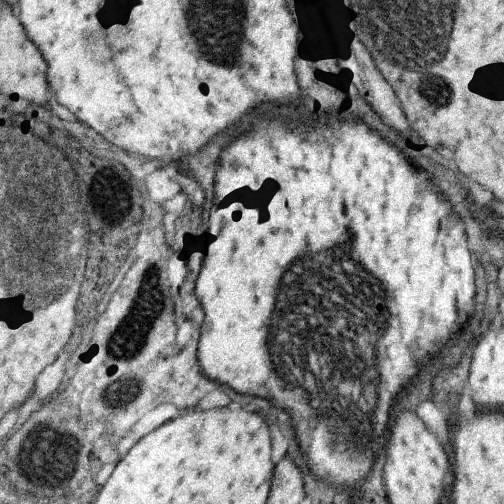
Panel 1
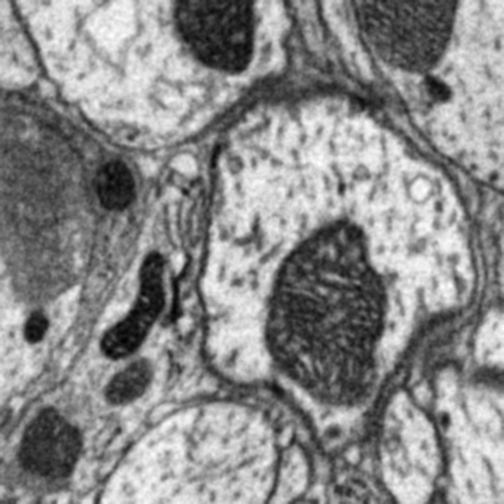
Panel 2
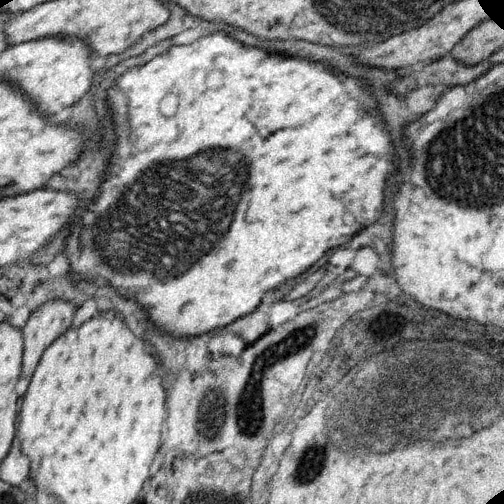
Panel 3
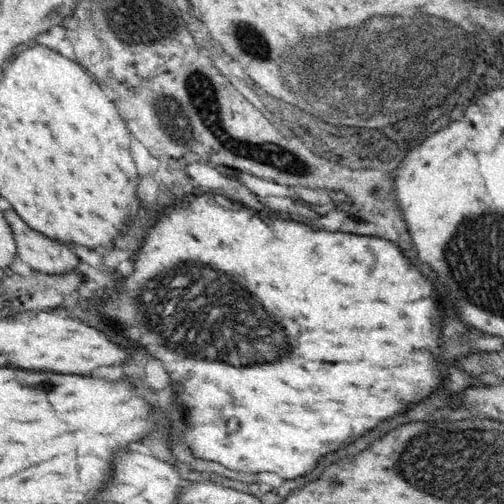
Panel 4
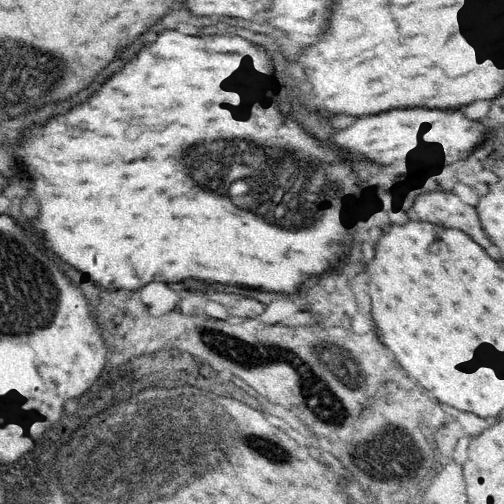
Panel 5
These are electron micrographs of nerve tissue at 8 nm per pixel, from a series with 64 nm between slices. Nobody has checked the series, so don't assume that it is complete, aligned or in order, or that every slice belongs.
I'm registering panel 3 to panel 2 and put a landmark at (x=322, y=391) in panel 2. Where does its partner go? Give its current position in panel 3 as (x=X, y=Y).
(x=96, y=267)

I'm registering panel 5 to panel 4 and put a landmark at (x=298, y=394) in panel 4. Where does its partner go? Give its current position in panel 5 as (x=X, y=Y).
(x=184, y=119)

